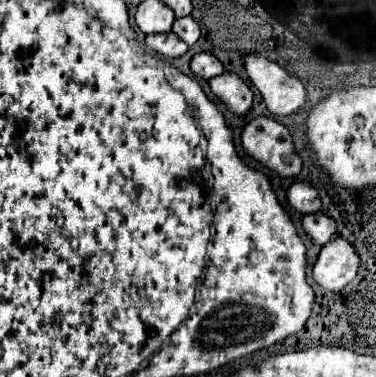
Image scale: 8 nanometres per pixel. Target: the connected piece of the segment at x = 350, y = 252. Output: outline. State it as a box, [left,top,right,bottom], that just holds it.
[313,237,359,291]

